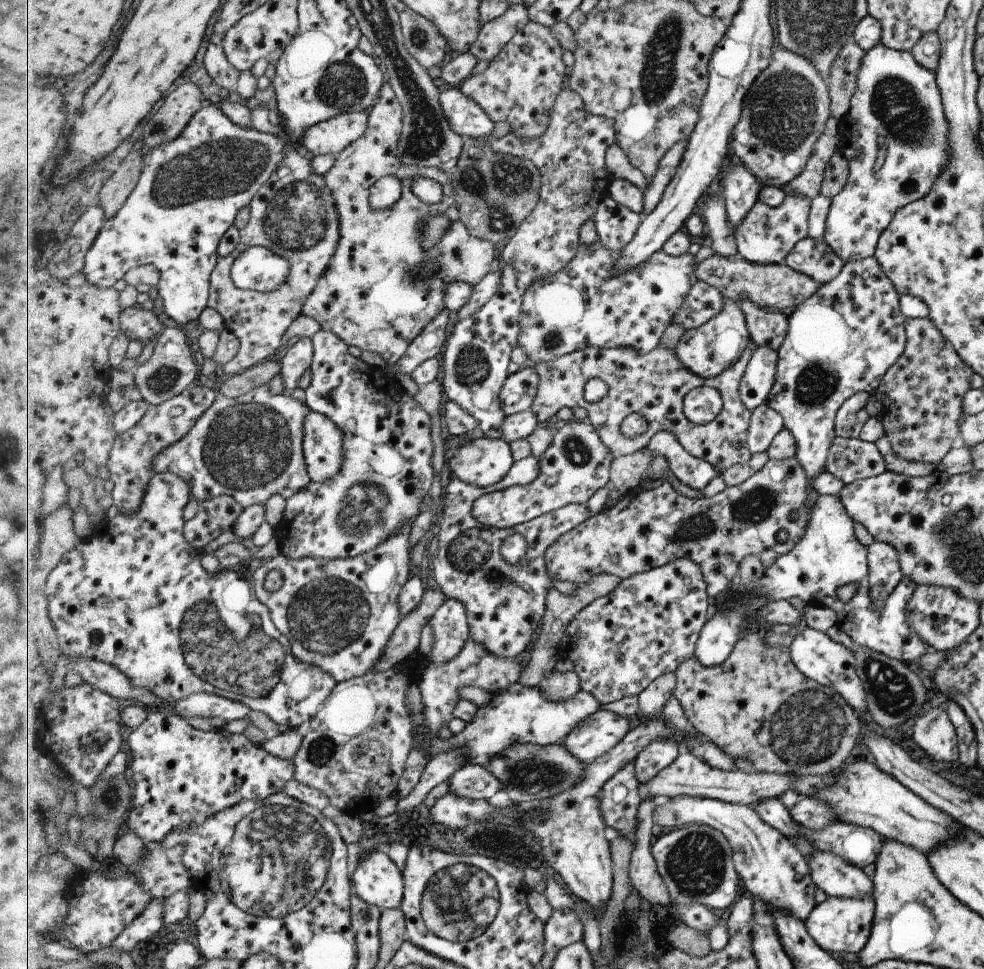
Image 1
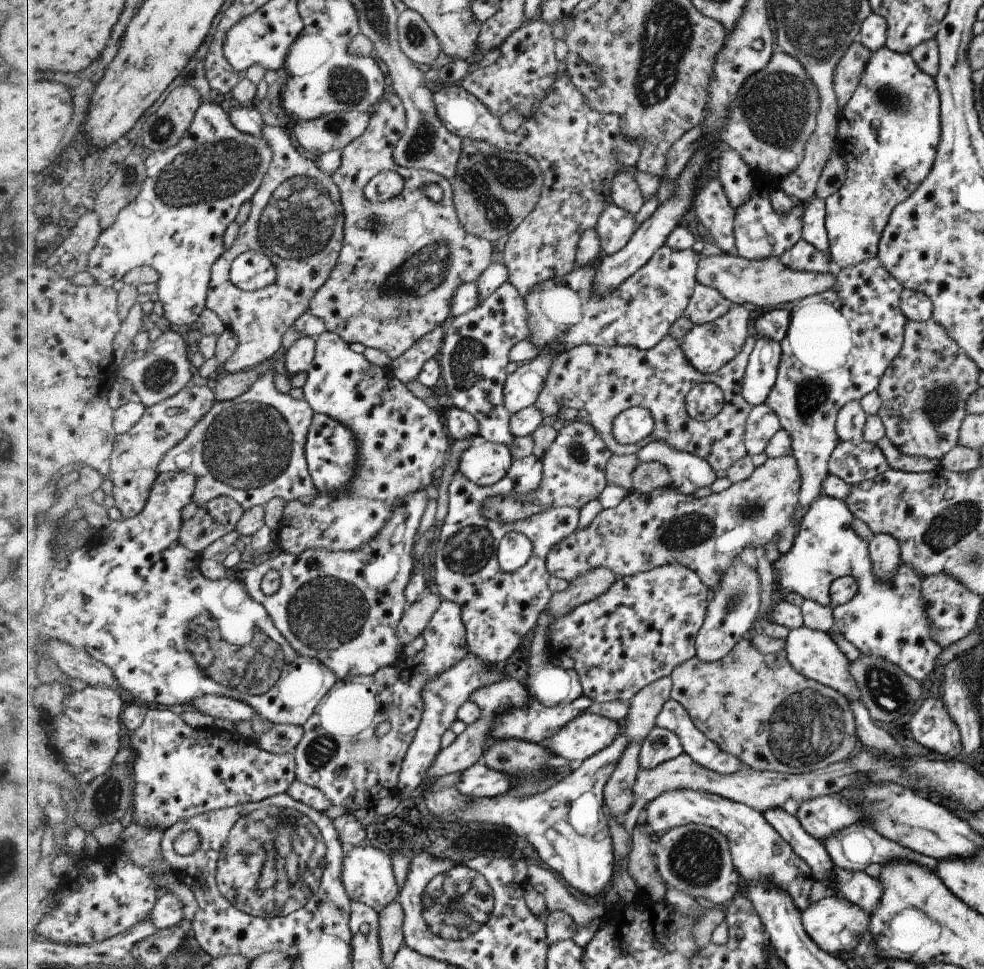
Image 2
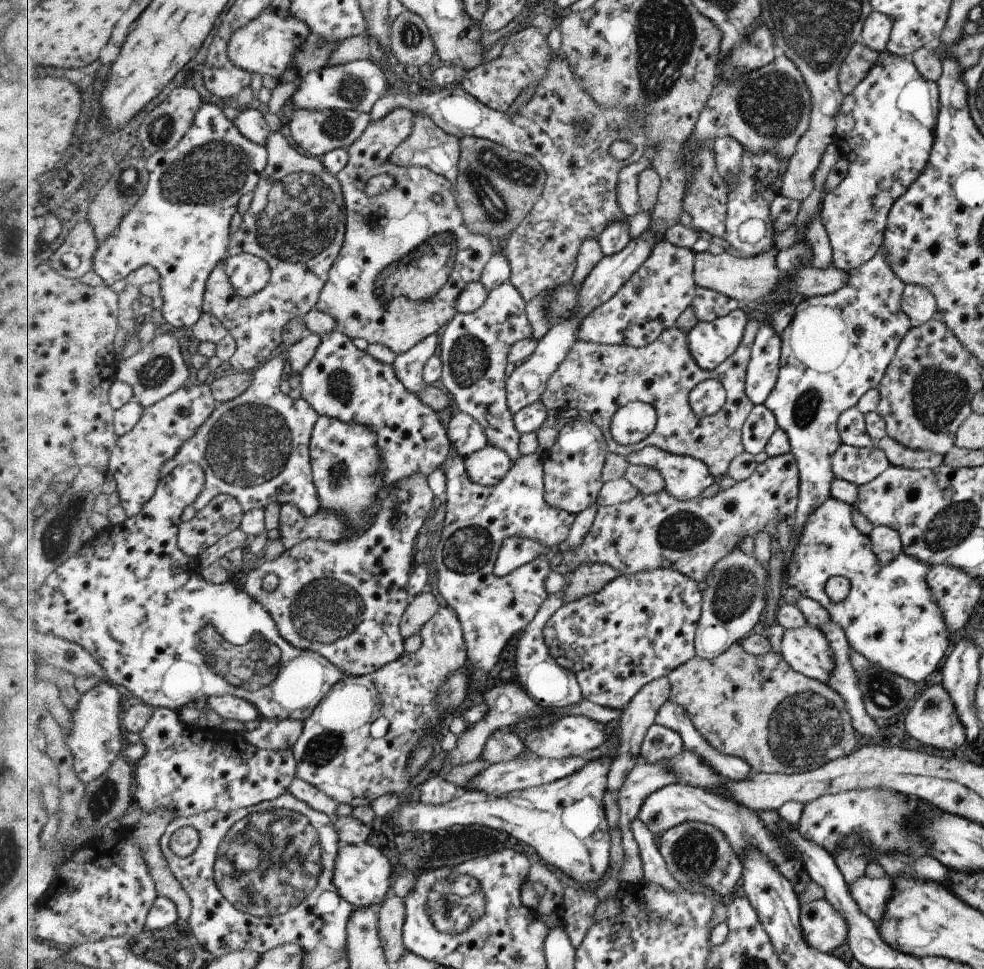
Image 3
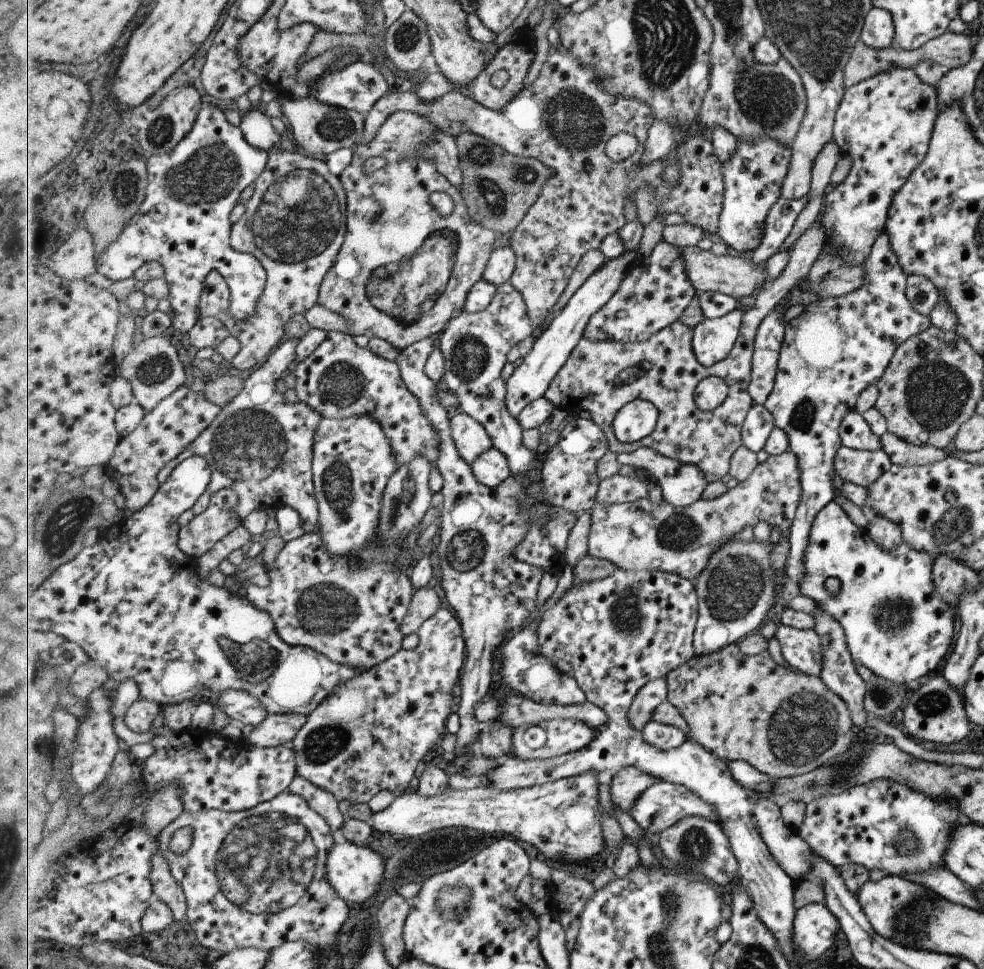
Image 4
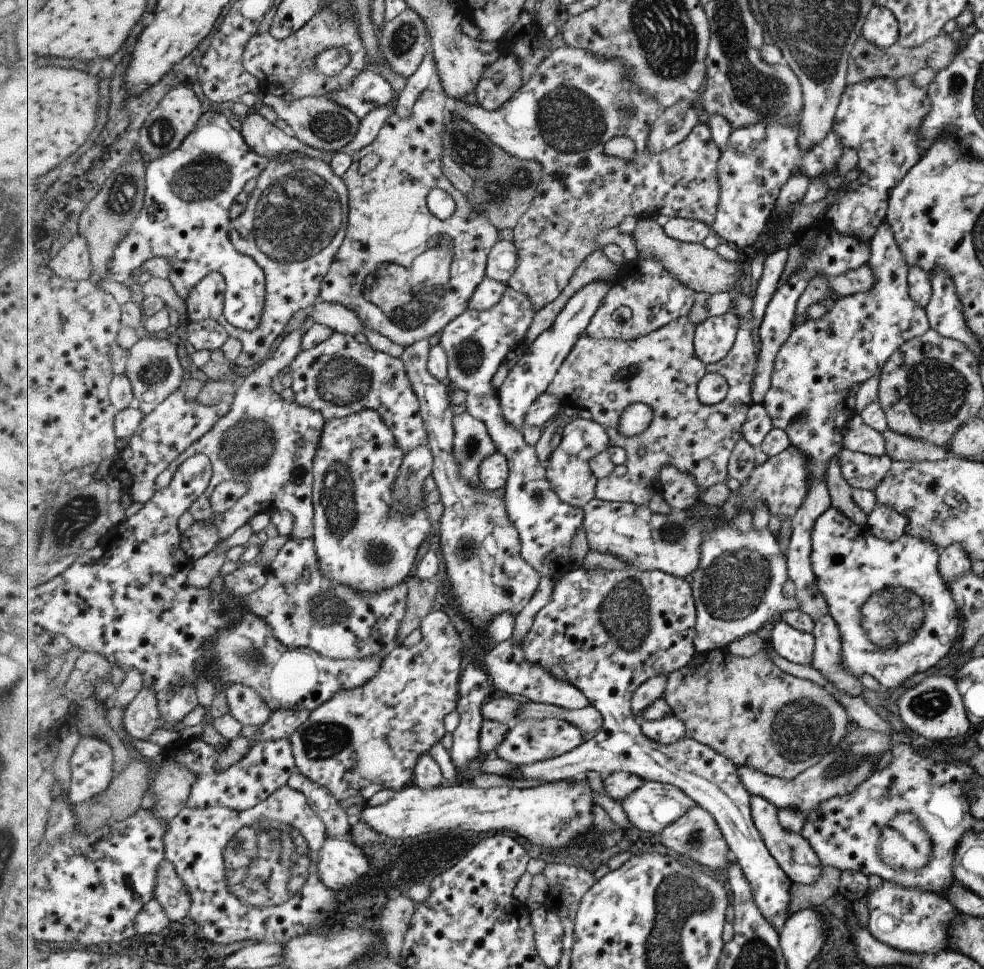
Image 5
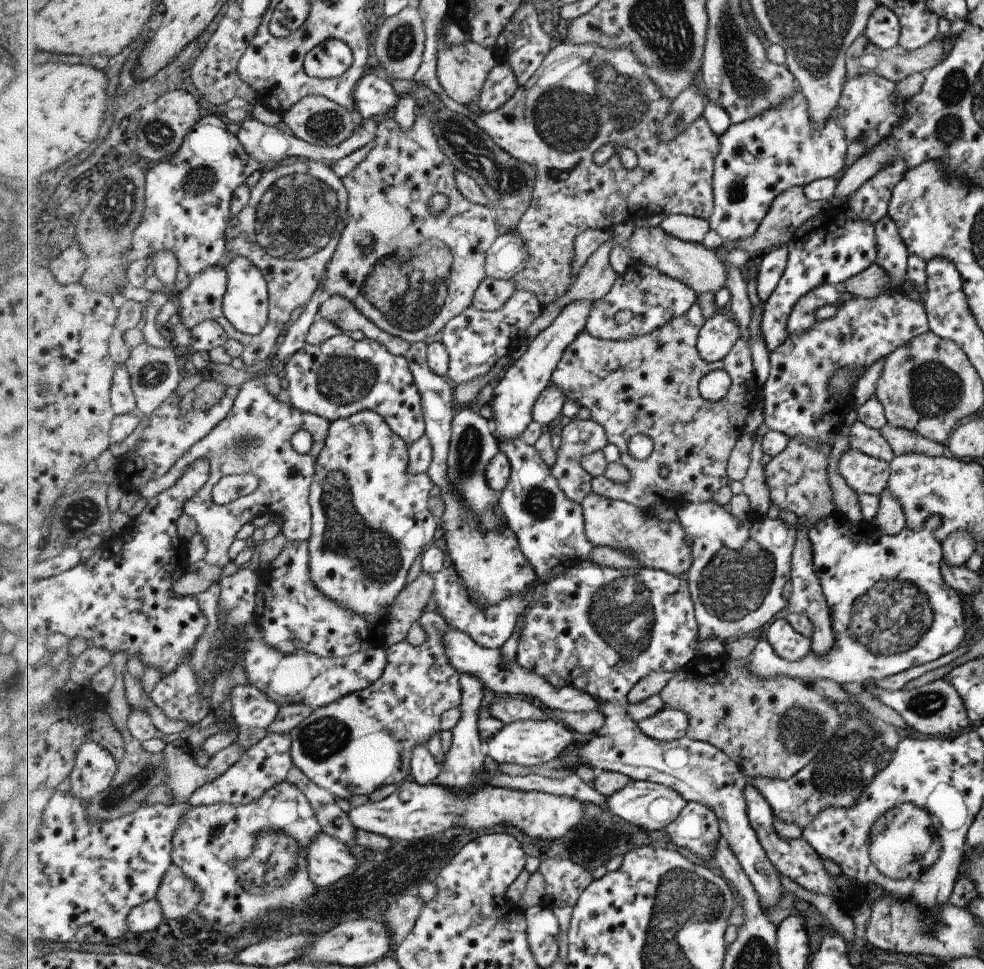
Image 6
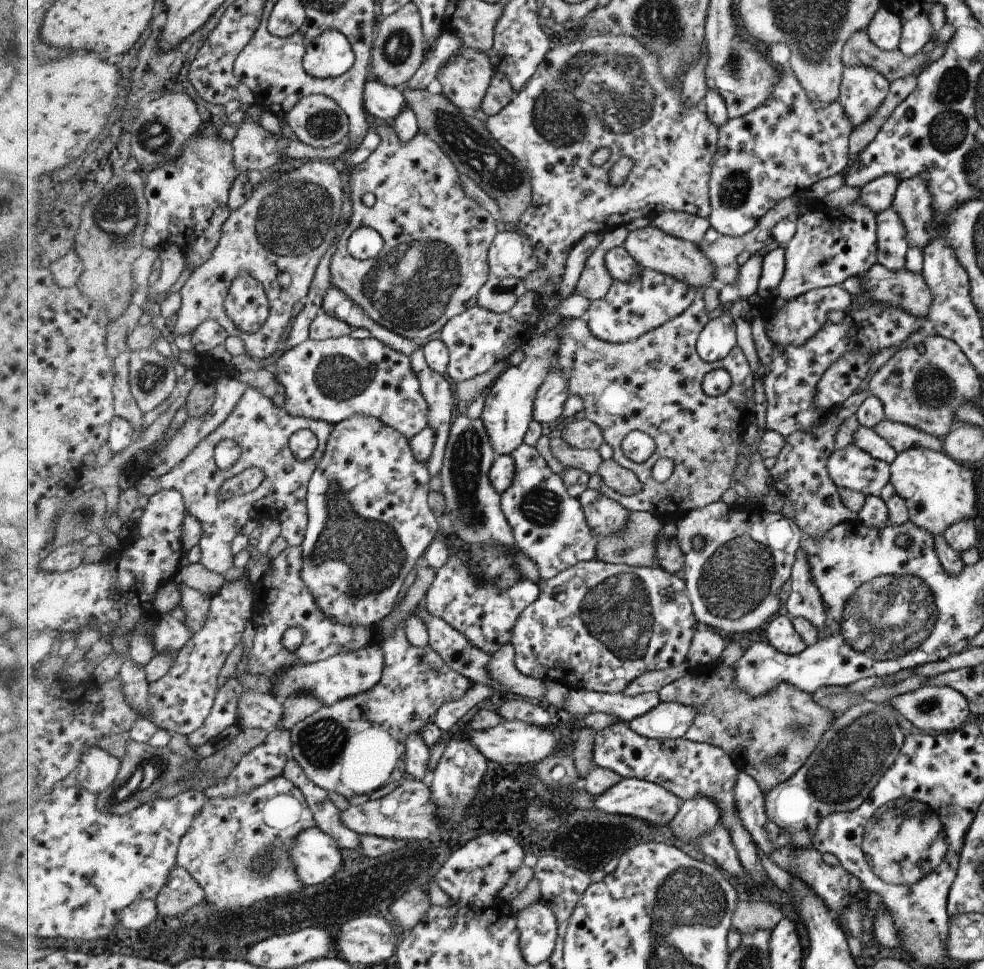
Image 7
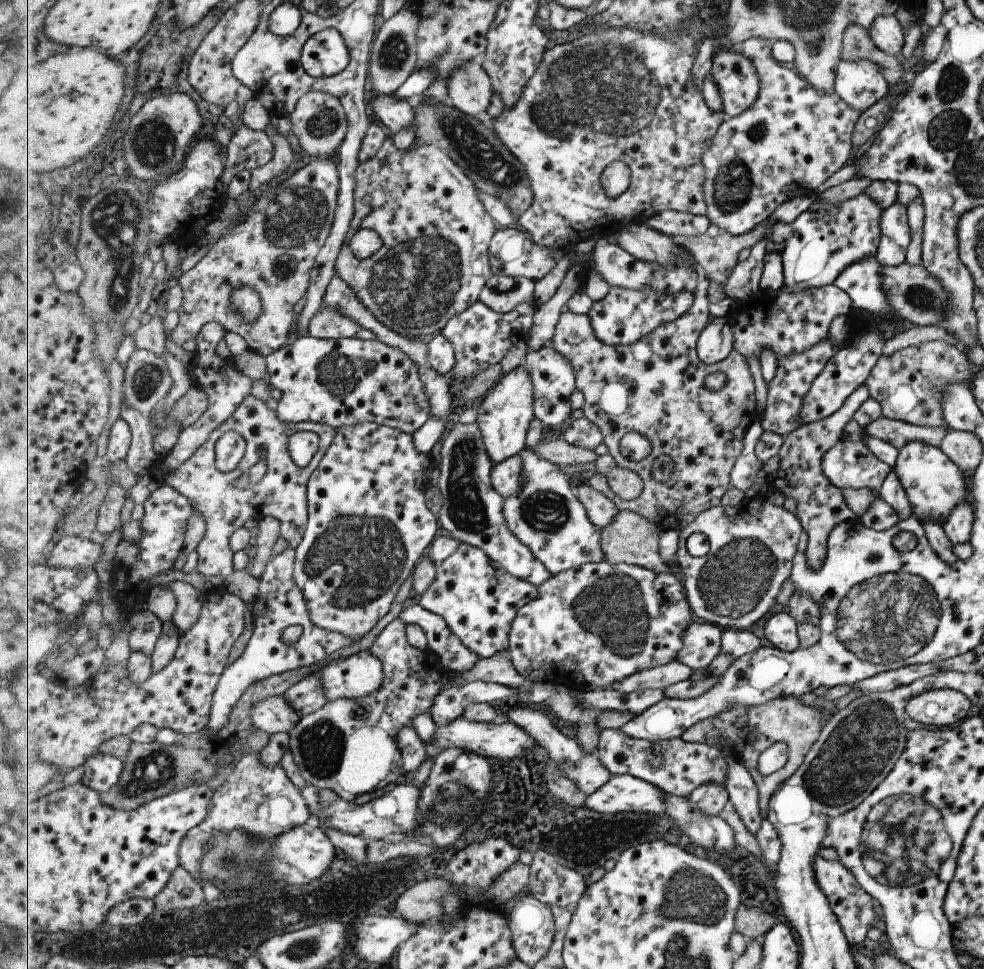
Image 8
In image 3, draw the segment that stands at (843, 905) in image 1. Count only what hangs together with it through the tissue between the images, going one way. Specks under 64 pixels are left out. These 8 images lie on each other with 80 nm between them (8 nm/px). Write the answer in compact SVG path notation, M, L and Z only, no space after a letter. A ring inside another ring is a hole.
M824 898L800 905L799 924L806 943L819 952L830 953L846 943L844 916Z

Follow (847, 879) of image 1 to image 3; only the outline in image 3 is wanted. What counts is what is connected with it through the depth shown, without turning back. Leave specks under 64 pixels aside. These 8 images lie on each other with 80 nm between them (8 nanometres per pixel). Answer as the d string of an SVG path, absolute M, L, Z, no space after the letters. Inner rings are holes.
M866 875L856 877L846 885L853 902L872 923L882 923L882 914L892 889L892 878L869 878Z

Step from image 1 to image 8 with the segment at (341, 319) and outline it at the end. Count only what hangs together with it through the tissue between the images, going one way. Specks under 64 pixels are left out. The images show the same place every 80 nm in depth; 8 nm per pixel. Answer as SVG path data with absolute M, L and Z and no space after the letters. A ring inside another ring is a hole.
M390 135L389 138L384 140L382 147L378 150L378 153L375 155L375 158L367 160L367 162L359 163L359 170L357 170L356 178L356 192L357 192L357 204L355 209L355 216L352 223L352 228L349 230L347 237L349 240L353 239L353 236L362 229L371 229L375 230L379 236L381 236L381 242L383 242L383 248L379 252L375 252L370 258L357 258L351 250L349 240L343 246L341 253L336 264L336 273L353 288L357 297L369 311L381 320L382 324L385 324L388 328L391 328L394 332L400 333L402 336L409 336L413 339L419 339L419 336L437 336L441 334L445 329L445 326L459 314L463 314L467 308L477 304L480 301L481 292L483 288L487 285L487 282L491 280L494 276L493 268L491 267L490 262L490 244L493 241L493 236L496 236L496 233L499 230L499 225L491 216L491 213L488 212L488 209L485 208L485 204L481 202L481 196L477 194L478 187L475 182L467 176L467 173L455 160L451 158L442 148L439 148L435 145L430 145L427 143L422 143L420 146L413 145L414 147L411 150L403 149L399 150L395 143L393 142L393 136ZM362 197L370 197L368 204L362 202Z

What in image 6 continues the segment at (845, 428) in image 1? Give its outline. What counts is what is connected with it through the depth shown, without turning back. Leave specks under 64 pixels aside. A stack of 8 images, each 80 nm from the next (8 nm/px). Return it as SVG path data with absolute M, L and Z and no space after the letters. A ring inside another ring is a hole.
M857 419L849 428L847 442L850 449L857 450L866 456L871 456L887 463L895 457L895 454L889 448L889 444L879 434L878 430L865 426Z

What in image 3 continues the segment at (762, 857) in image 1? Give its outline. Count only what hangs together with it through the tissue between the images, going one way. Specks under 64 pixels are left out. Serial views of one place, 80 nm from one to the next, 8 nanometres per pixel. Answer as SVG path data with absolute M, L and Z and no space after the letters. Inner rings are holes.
M677 783L666 786L649 796L641 807L639 819L655 834L663 834L670 828L687 821L699 821L713 825L715 828L721 829L726 837L729 837L729 842L740 858L742 853L746 852L747 846L755 846L779 869L781 874L785 875L797 895L805 890L805 884L801 884L804 866L800 859L791 857L789 860L786 848L774 837L774 832L766 825L761 815L733 798L728 799L716 795L711 791L706 791L706 788L703 787Z

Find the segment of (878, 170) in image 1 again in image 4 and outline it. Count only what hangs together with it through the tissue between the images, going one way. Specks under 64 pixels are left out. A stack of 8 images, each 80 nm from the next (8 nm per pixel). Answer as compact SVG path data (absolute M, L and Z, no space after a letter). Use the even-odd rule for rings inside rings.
M893 67L887 72L878 72L844 89L843 100L836 111L833 142L842 155L850 158L851 168L843 182L829 187L823 194L825 200L820 219L827 242L839 249L840 263L852 267L863 264L875 239L884 232L884 222L892 196L908 179L910 172L924 159L939 109L933 92L933 87L921 82L911 67Z

